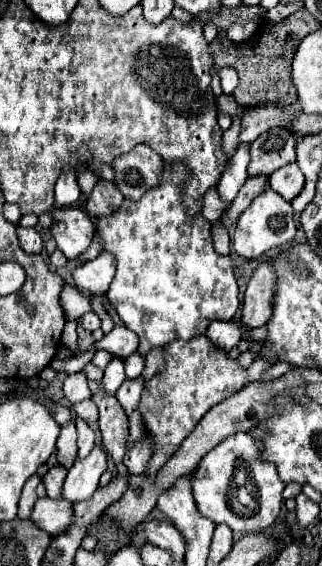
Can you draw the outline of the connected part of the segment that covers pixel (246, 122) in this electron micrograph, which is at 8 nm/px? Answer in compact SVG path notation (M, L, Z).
M298 102L290 106L258 106L258 108L248 108L242 116L242 132L240 140L242 142L254 142L260 134L268 132L270 128L290 128L290 132L296 136L292 130L296 116L302 114L302 106Z

